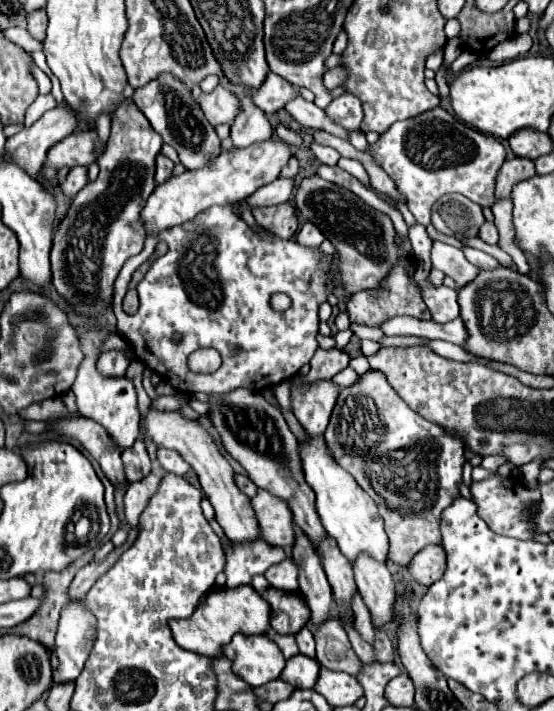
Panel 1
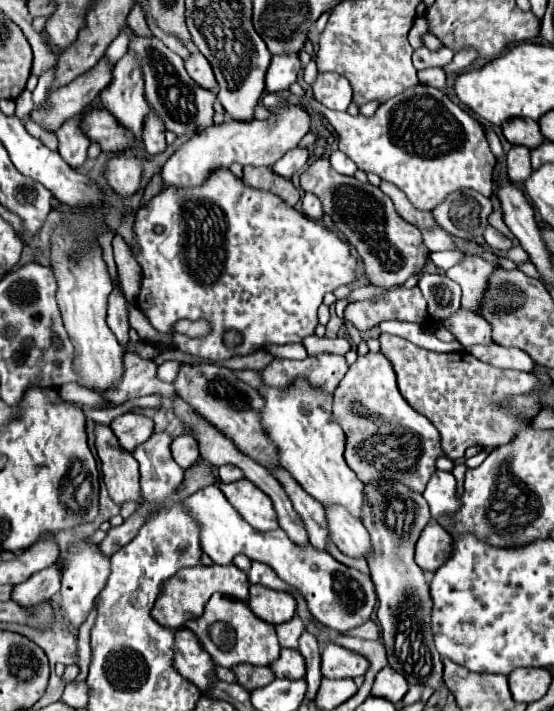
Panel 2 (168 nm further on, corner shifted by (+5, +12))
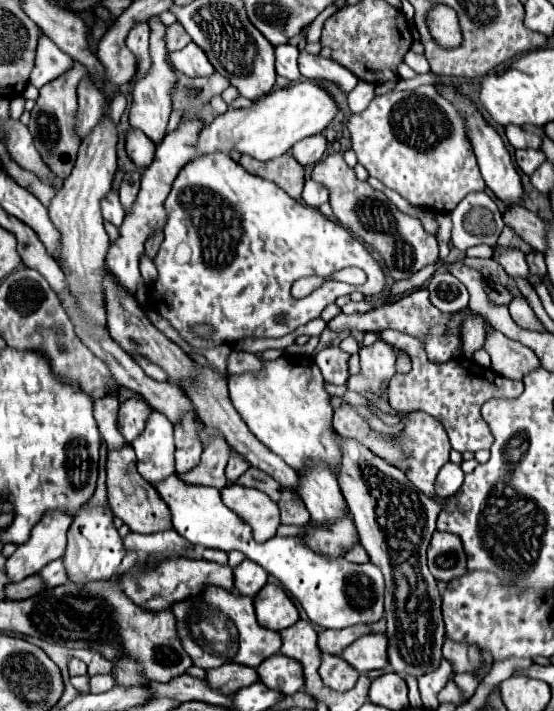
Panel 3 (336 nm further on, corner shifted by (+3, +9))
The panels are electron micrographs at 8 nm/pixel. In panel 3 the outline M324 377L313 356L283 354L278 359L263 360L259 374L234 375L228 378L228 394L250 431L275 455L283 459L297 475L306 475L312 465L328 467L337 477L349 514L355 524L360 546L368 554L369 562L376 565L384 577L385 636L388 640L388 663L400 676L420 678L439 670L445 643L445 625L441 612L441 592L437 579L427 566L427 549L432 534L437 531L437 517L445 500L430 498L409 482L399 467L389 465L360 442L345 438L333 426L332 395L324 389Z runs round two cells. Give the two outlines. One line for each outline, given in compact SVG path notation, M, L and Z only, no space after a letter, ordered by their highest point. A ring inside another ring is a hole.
M283 354L278 359L263 360L259 374L234 375L228 378L228 394L234 408L239 411L250 431L275 455L283 459L297 475L306 475L312 465L328 467L337 477L341 467L341 446L345 437L333 426L334 407L332 395L324 389L324 377L316 366L313 356Z
M345 438L341 446L341 467L337 480L355 524L359 544L366 550L369 562L376 565L384 577L383 607L388 663L393 672L400 676L420 678L421 675L432 674L439 670L443 658L445 625L441 612L441 592L437 579L427 566L427 549L432 534L437 531L437 517L444 508L445 500L430 498L417 490L399 467L389 465L351 438Z

